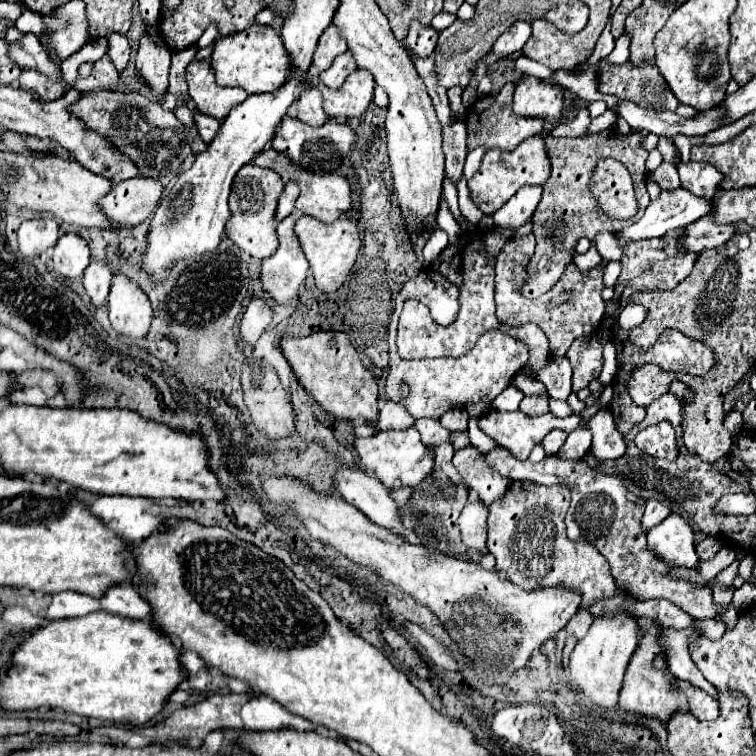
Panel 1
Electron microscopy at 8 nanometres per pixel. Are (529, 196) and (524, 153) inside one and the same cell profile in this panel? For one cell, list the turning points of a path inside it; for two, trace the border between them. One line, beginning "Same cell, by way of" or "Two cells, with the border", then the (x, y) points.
Two cells, with the border (491, 215), (499, 210), (501, 206), (506, 205), (523, 186), (542, 187)

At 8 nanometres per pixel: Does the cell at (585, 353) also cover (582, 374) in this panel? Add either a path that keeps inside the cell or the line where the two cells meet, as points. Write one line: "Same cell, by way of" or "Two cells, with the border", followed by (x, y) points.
Same cell, by way of (585, 364)

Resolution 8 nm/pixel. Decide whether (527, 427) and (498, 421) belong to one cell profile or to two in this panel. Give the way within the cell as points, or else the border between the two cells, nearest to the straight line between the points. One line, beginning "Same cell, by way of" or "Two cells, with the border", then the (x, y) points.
Same cell, by way of (513, 418)

